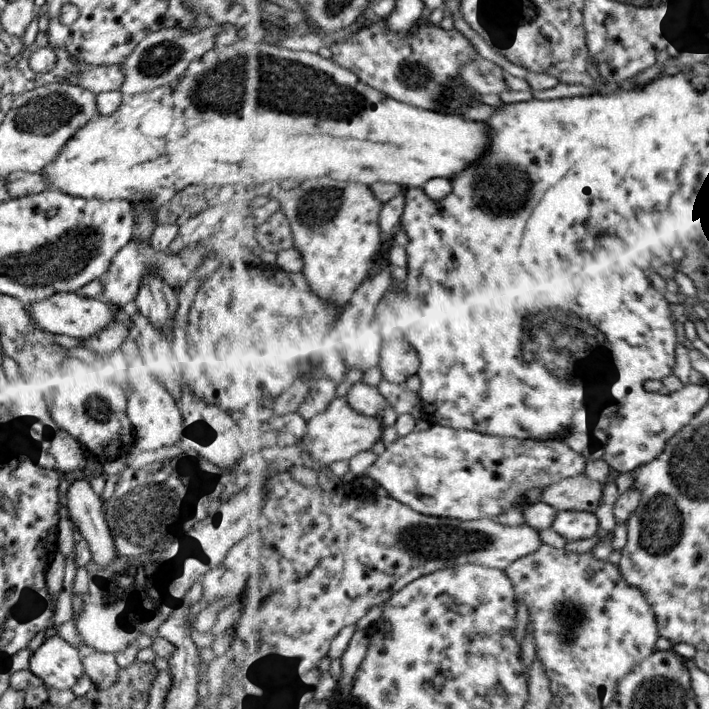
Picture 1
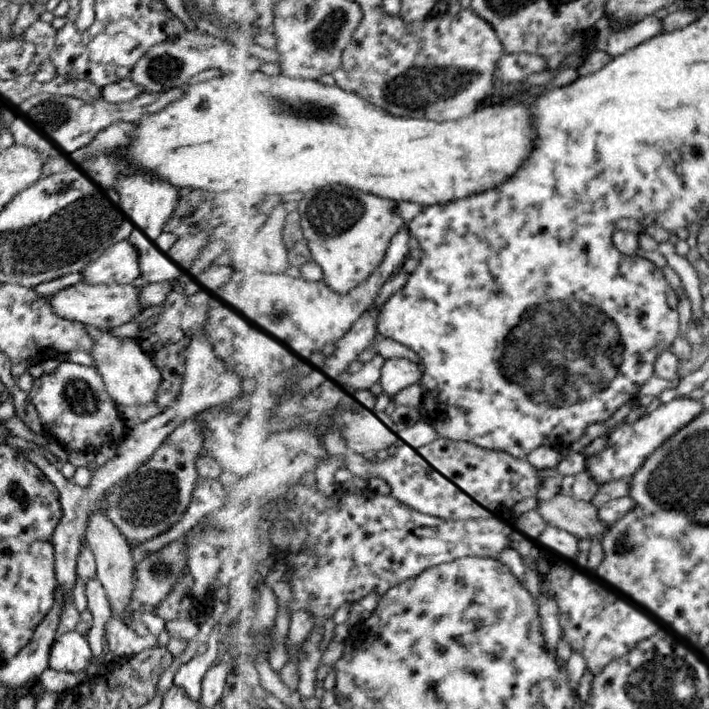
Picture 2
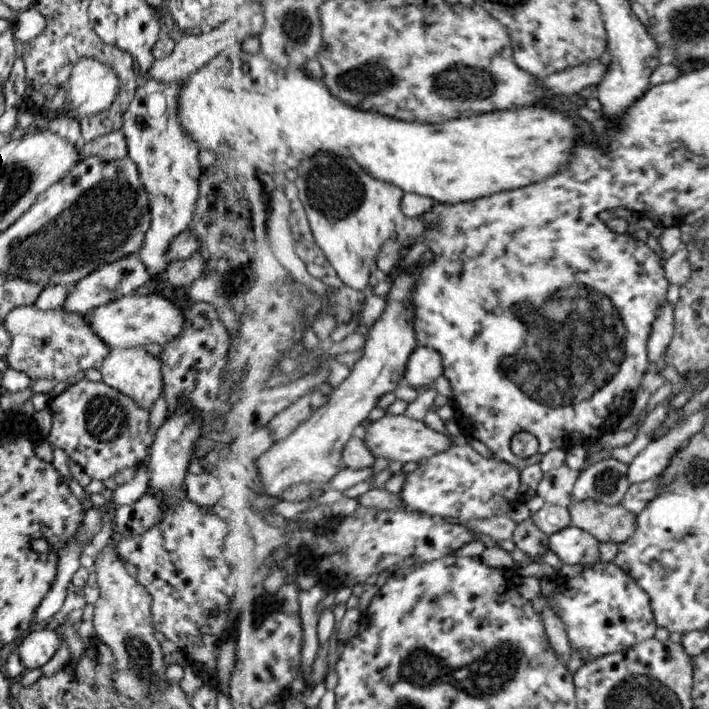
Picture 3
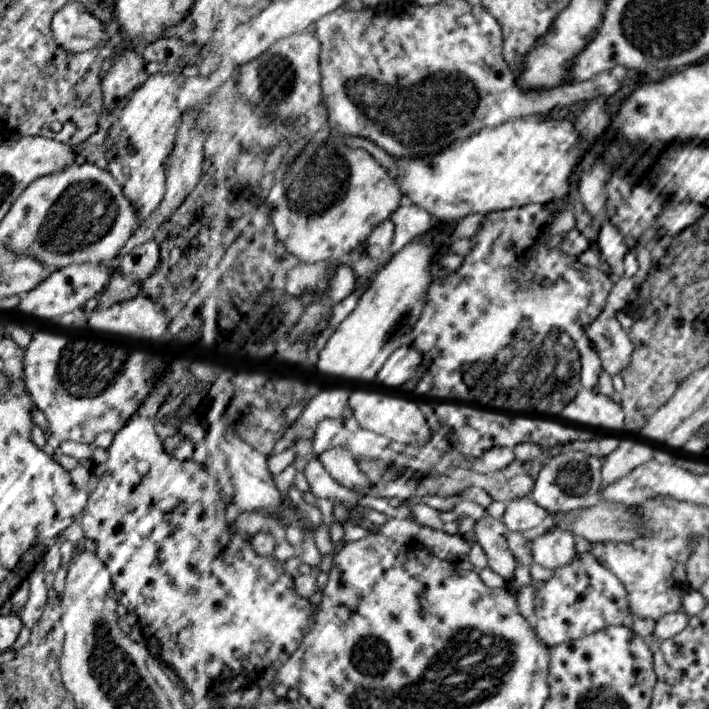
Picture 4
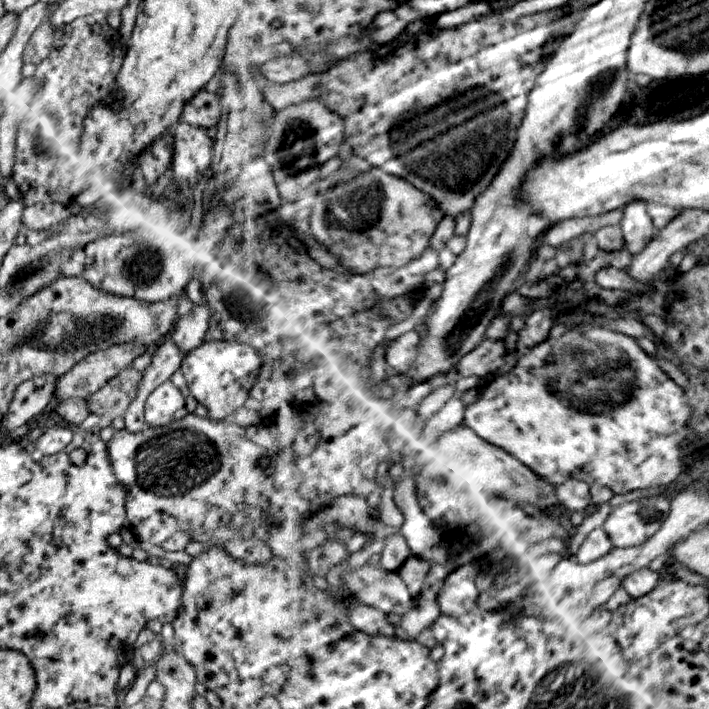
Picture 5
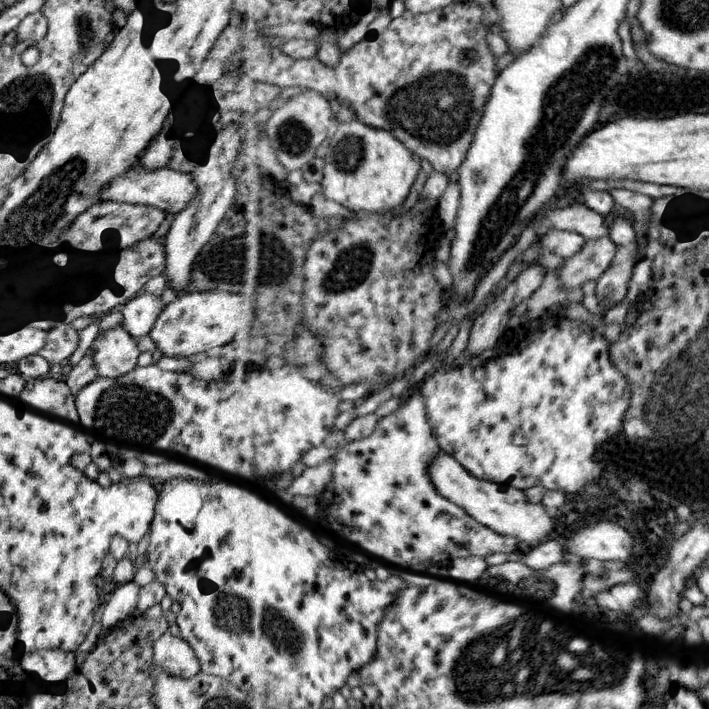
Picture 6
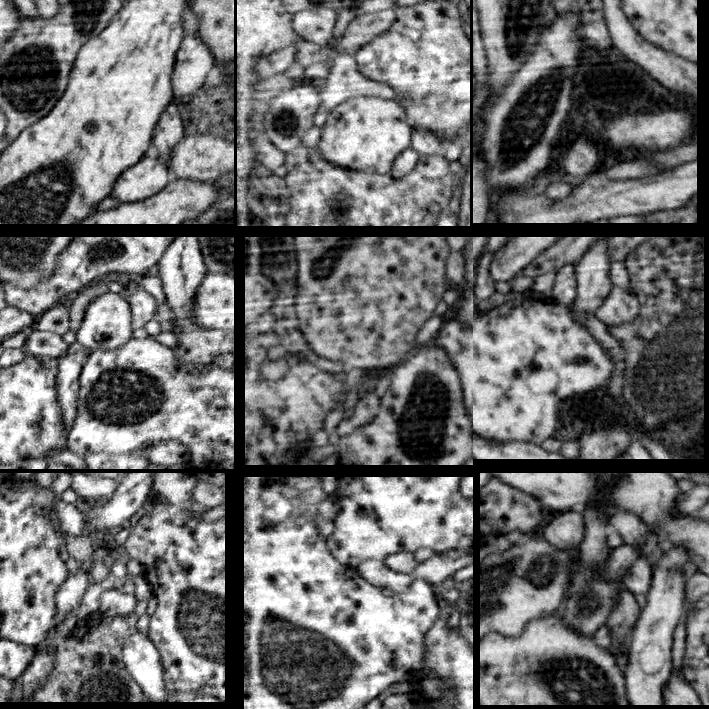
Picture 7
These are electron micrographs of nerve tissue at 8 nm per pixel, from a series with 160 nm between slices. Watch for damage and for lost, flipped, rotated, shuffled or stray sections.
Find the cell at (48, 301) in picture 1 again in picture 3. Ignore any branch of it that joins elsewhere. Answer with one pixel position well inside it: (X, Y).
(132, 322)

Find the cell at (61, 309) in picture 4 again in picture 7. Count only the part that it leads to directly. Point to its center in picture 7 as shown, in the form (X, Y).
(0, 325)

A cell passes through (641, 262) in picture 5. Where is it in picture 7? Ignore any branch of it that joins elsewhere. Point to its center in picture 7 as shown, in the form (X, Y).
(572, 247)

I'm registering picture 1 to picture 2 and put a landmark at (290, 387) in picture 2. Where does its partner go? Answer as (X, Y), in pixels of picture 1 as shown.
(279, 395)

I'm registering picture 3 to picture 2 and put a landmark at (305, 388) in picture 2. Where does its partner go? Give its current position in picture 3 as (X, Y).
(292, 403)

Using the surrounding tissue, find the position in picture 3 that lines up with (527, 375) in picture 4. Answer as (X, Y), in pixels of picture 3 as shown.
(563, 350)

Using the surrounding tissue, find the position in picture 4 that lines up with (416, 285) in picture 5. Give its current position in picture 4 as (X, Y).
(368, 256)

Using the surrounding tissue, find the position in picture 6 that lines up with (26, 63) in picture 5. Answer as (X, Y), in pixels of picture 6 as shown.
(15, 34)

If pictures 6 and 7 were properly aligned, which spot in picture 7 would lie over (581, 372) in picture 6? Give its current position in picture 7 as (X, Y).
(575, 339)

